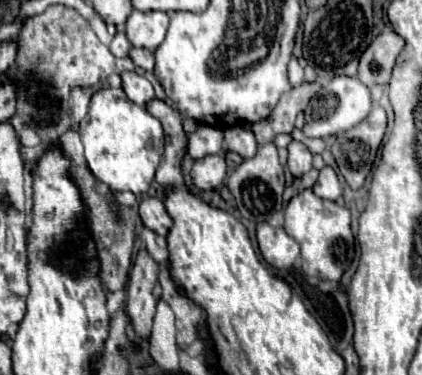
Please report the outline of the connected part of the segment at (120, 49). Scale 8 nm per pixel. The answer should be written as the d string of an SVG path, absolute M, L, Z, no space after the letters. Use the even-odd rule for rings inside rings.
M118 33L116 37L114 37L114 41L110 43L110 51L116 55L116 57L128 57L128 51L130 51L130 41L126 39L126 35L124 33Z

